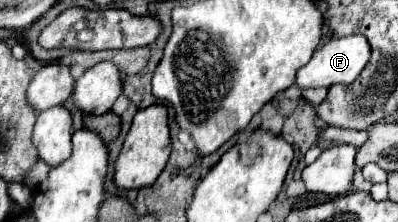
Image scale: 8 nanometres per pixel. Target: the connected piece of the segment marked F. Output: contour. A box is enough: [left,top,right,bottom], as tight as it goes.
[296,35,370,89]

